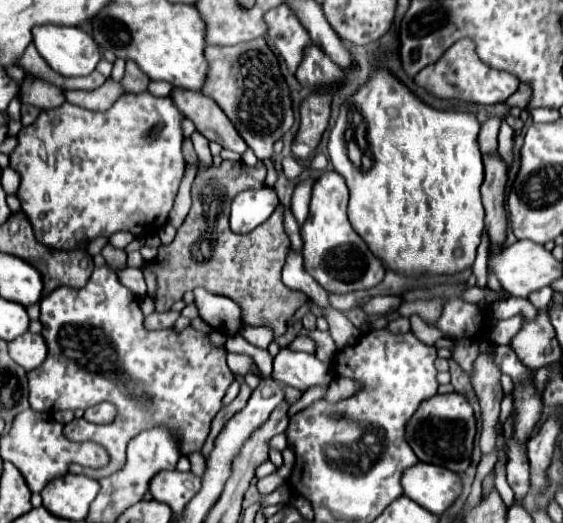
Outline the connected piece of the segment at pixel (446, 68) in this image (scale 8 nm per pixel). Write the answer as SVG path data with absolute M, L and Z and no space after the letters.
M468 38L458 40L450 50L446 50L442 54L442 58L438 62L420 70L414 80L416 80L416 84L424 86L426 90L430 90L432 94L436 94L440 98L462 98L462 100L470 100L476 104L500 104L510 94L514 94L518 90L518 84L520 84L514 74L500 72L500 70L486 66L476 56L474 42Z

